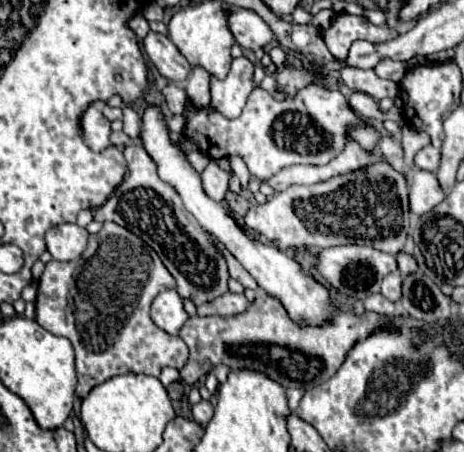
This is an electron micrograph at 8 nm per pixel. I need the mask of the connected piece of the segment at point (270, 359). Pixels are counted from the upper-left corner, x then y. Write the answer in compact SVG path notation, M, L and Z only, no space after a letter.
M258 293L254 303L248 305L248 311L238 317L222 319L194 315L186 321L180 337L190 349L190 359L180 371L180 377L184 383L194 385L204 375L208 375L210 367L222 363L234 371L260 371L286 389L296 387L308 391L332 379L344 363L348 351L378 329L394 331L388 315L378 315L370 311L356 315L342 309L334 311L324 325L298 325L288 317L288 311L276 297Z

